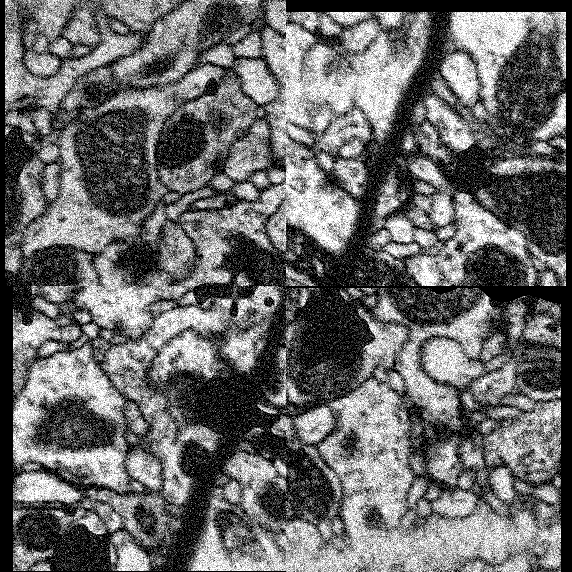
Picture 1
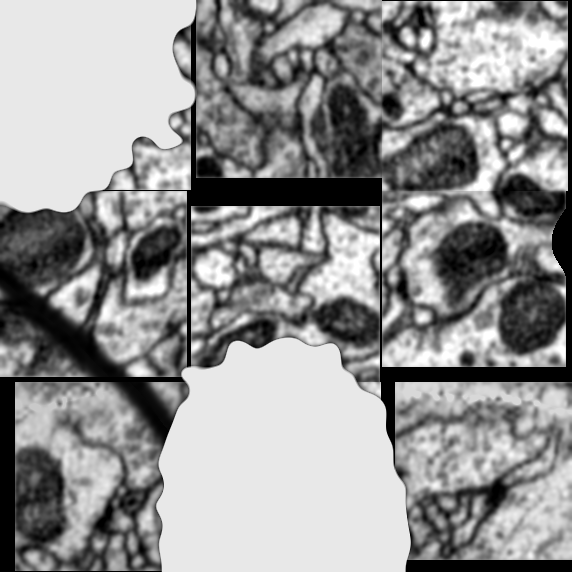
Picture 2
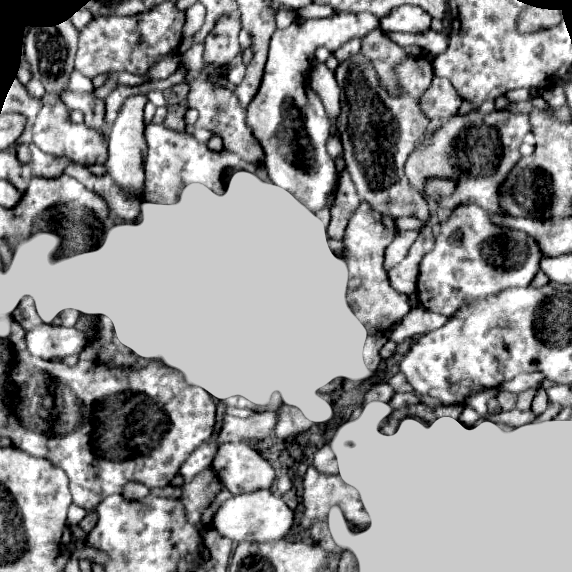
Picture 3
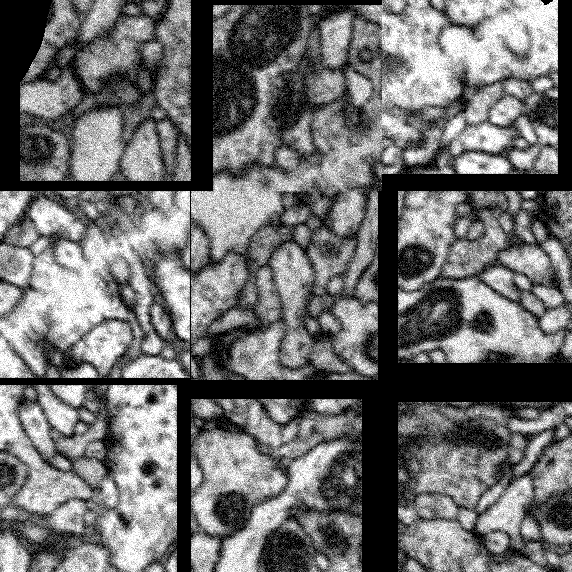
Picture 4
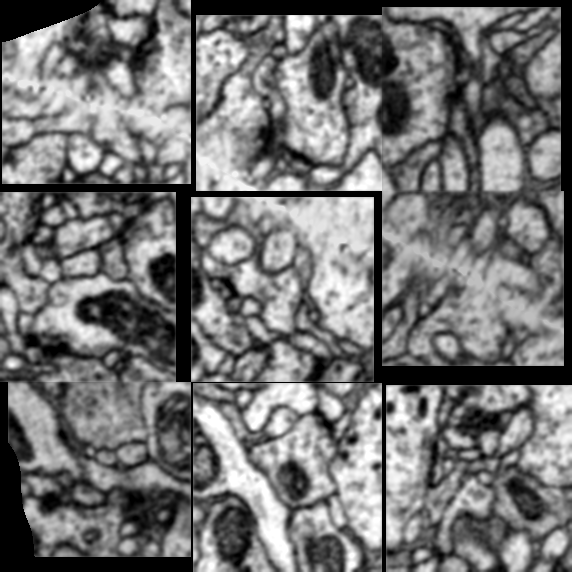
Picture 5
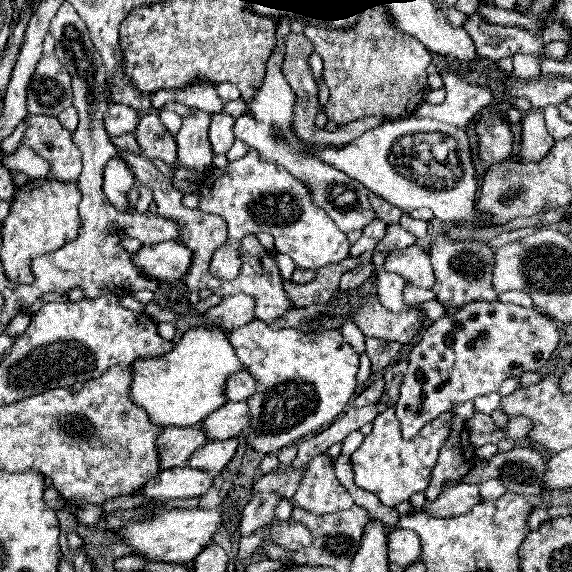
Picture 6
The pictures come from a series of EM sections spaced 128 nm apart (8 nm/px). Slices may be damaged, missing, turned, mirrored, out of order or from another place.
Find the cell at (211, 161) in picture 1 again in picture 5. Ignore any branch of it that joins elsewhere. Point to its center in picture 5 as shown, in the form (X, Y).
(130, 455)

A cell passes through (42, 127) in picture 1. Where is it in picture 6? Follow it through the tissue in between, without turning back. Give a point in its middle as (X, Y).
(413, 264)

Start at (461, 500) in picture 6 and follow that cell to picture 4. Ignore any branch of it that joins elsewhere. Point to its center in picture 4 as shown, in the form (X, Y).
(33, 423)

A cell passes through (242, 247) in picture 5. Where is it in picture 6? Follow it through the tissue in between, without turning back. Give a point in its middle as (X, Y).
(254, 196)

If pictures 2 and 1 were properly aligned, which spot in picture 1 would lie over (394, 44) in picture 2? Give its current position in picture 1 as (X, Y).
(238, 157)

